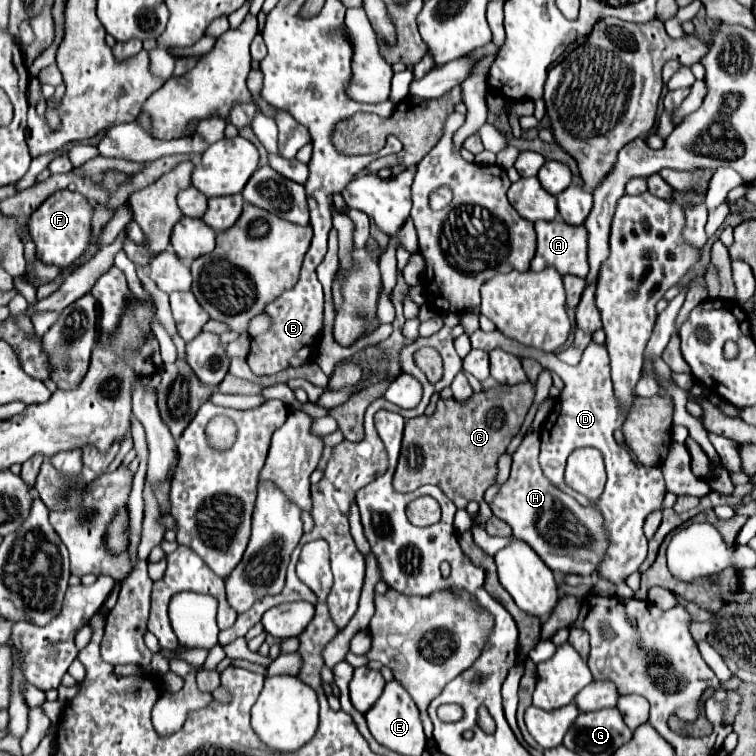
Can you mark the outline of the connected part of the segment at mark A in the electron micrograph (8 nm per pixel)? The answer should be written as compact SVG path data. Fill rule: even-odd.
M536 222L534 224L536 234L538 234L538 246L536 246L536 256L532 258L530 270L544 270L546 266L554 266L562 276L566 274L574 274L580 278L586 278L588 274L588 234L584 226L570 226L566 222Z

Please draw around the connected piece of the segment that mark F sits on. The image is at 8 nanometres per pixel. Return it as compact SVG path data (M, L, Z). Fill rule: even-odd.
M72 190L54 192L34 214L28 218L28 230L36 244L36 258L44 264L56 264L60 268L72 264L90 242L90 226L92 226L92 206L86 196Z

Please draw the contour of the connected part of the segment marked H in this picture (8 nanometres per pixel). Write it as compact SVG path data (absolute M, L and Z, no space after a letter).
M530 432L524 436L522 444L518 446L518 450L514 452L514 462L512 462L512 470L510 470L510 478L502 484L500 494L496 494L494 502L490 504L494 516L498 516L500 520L504 520L514 536L518 540L524 540L542 560L548 568L552 568L554 572L562 572L562 574L596 574L596 566L602 560L604 552L606 552L606 536L602 532L602 518L598 510L586 508L582 504L578 504L572 496L564 494L562 490L558 490L542 472L540 464L538 464L538 454L540 454L540 436L538 432Z

